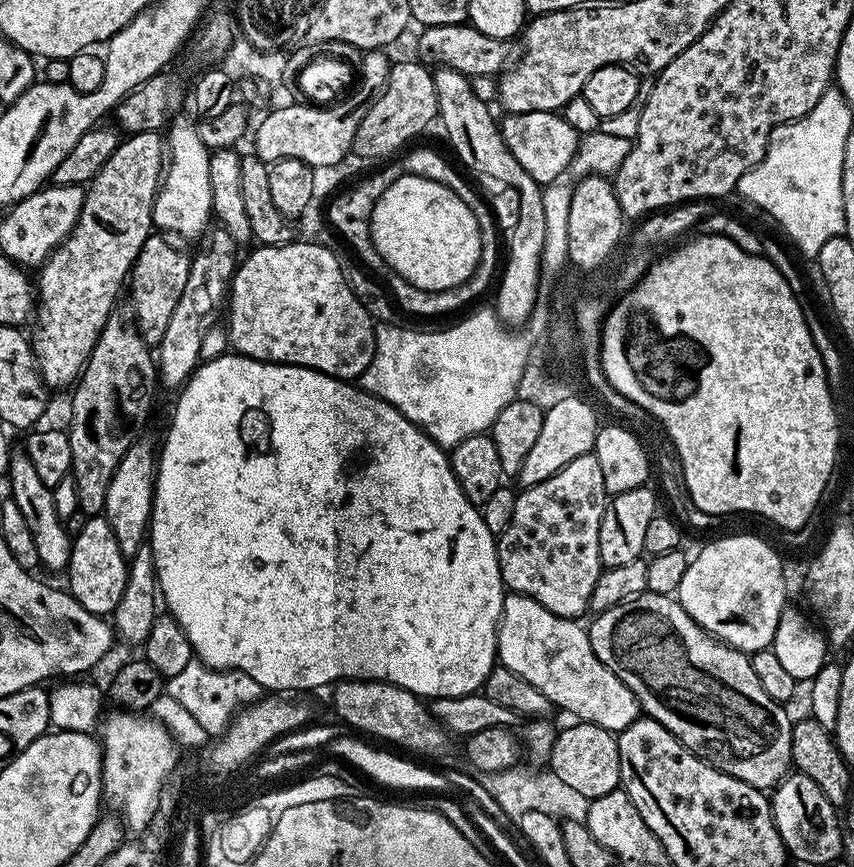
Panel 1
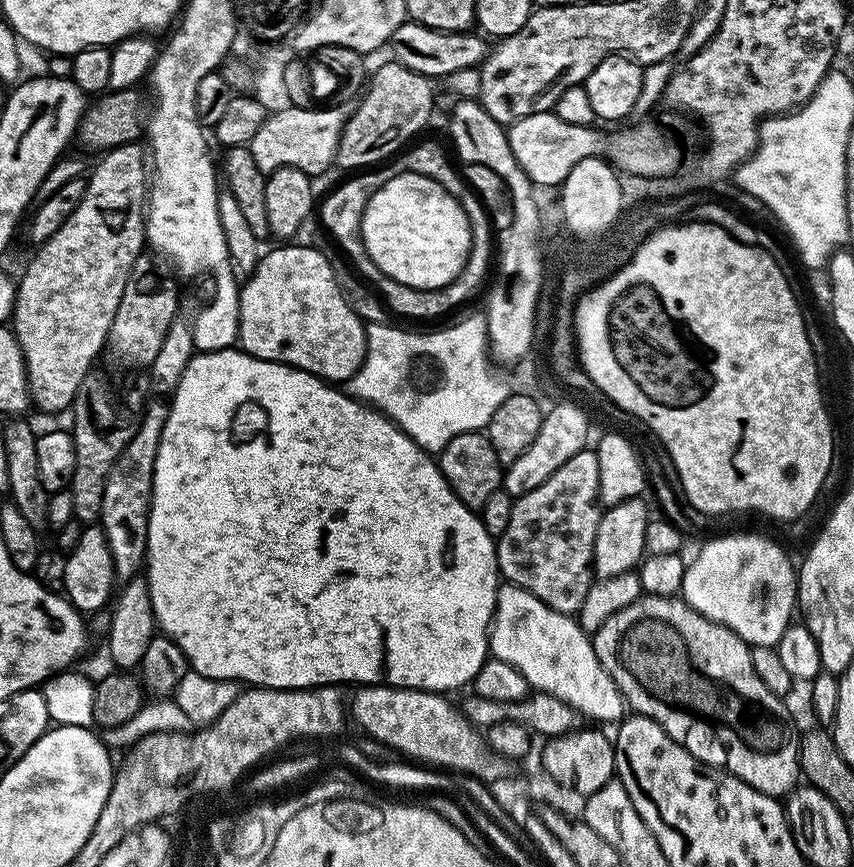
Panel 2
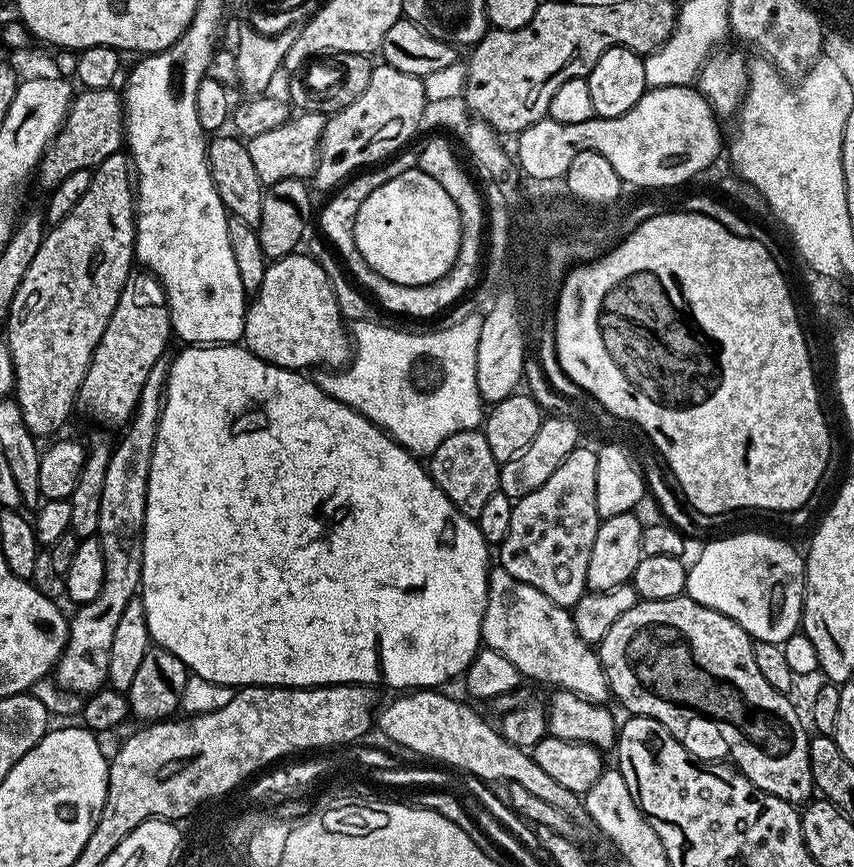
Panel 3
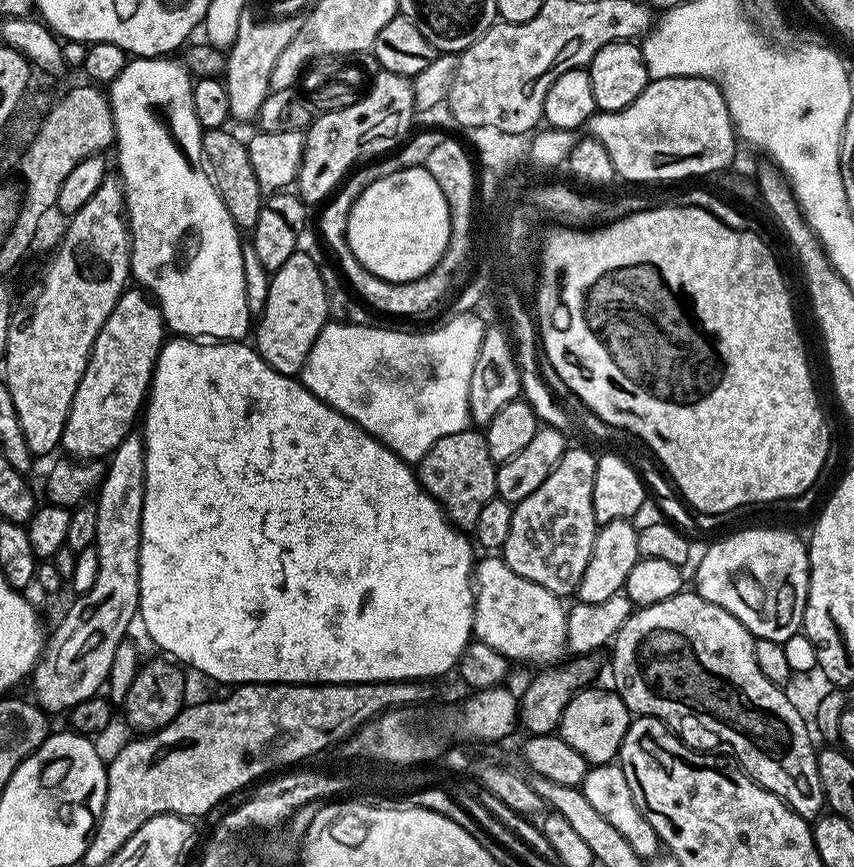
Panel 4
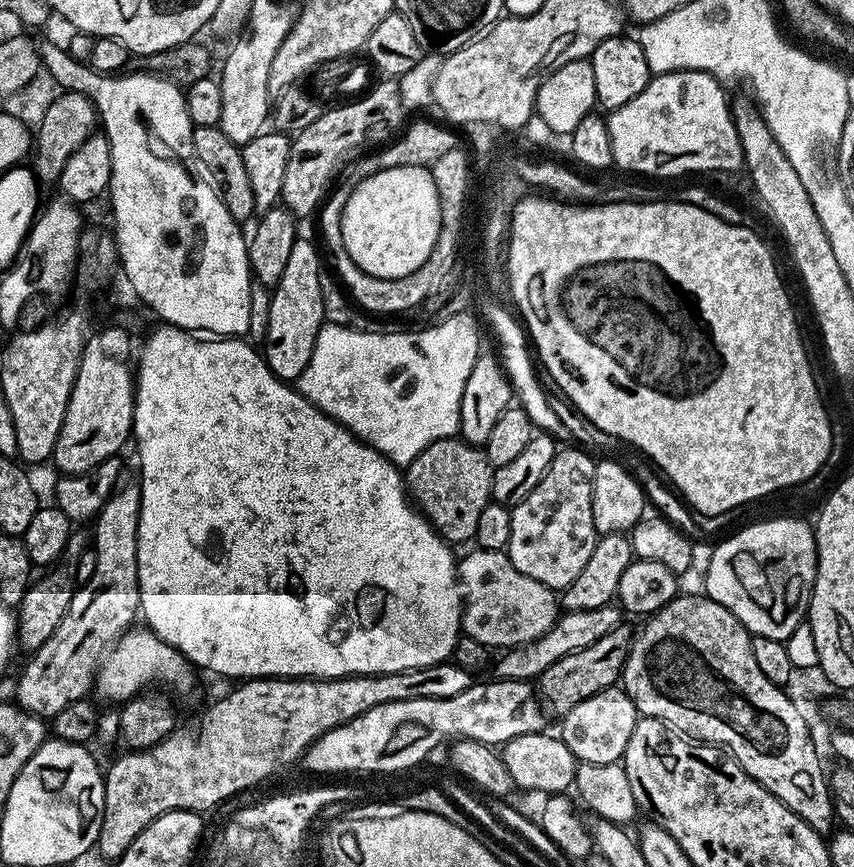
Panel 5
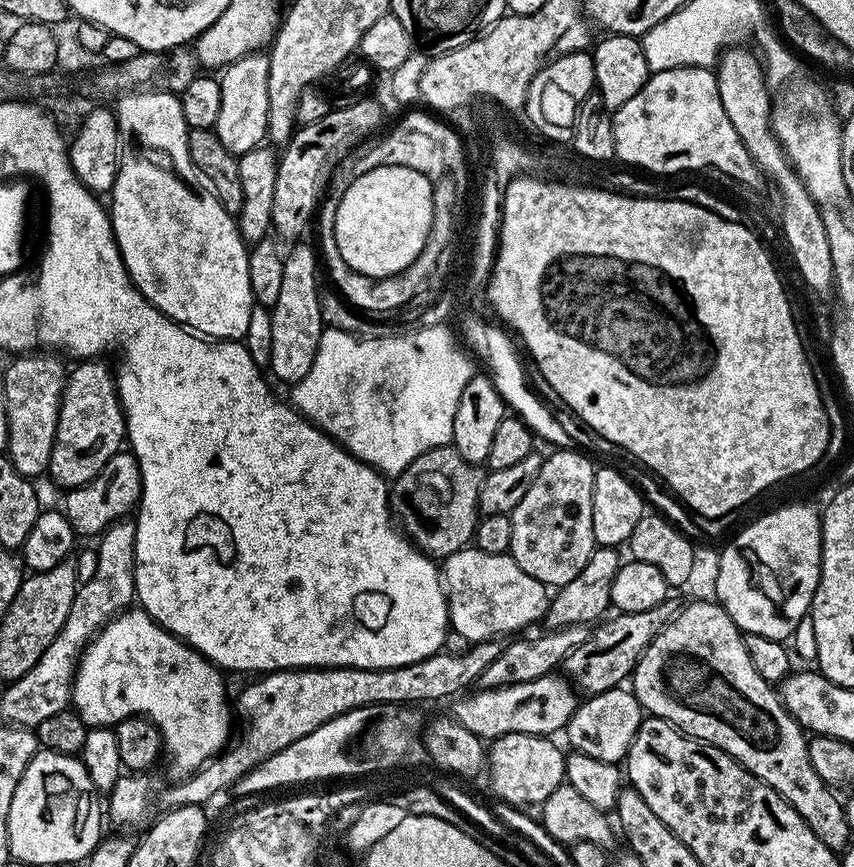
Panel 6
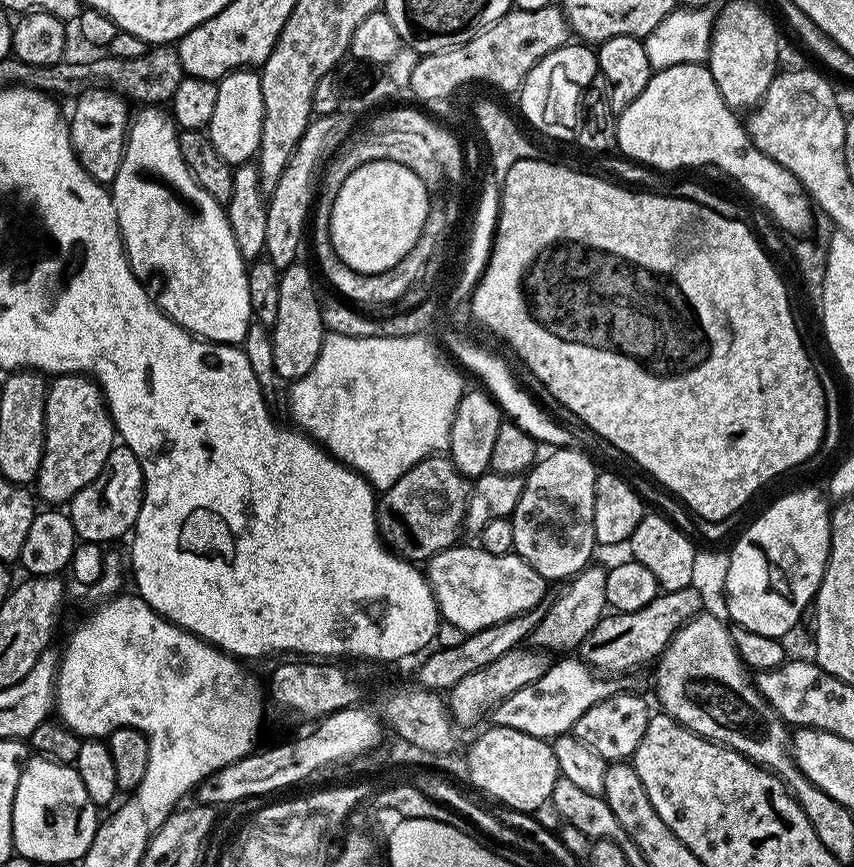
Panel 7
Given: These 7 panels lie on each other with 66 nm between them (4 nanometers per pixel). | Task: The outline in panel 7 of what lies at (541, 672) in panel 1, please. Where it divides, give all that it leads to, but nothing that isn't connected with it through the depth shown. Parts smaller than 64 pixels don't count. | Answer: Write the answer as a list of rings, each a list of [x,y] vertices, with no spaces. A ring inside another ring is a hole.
[[[453,546],[442,550],[438,554],[434,554],[426,562],[426,575],[428,577],[428,585],[432,587],[432,593],[436,599],[436,605],[440,607],[441,617],[450,622],[454,622],[454,626],[458,626],[458,630],[462,630],[465,634],[477,632],[478,630],[486,630],[486,626],[494,626],[498,622],[506,622],[510,618],[514,618],[523,612],[529,612],[531,608],[537,607],[541,603],[540,599],[544,596],[544,588],[546,582],[538,574],[538,570],[534,570],[518,555],[509,554],[507,556],[495,556],[486,551],[485,548],[473,546],[473,548],[460,548],[461,546]]]

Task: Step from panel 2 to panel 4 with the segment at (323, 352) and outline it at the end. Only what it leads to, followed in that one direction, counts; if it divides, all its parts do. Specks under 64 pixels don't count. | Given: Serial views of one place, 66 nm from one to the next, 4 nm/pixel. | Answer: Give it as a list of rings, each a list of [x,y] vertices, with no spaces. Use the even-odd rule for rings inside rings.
[[[297,250],[277,272],[271,273],[265,308],[254,324],[254,347],[275,372],[296,376],[329,320],[326,286],[322,286],[319,263],[312,261],[304,250]]]

